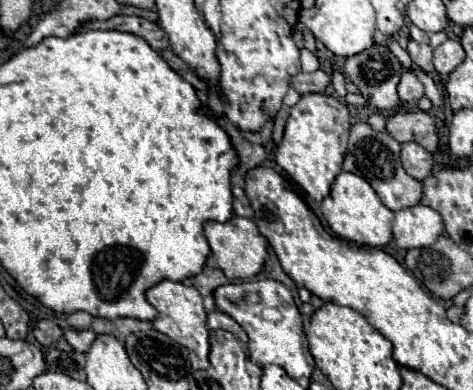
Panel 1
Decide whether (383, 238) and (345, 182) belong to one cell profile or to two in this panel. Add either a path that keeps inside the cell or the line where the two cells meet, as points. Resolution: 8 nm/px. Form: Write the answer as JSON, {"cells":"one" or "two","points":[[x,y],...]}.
{"cells":"one","points":[[381,231],[369,215]]}

